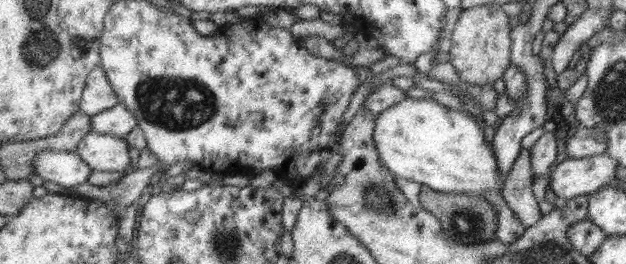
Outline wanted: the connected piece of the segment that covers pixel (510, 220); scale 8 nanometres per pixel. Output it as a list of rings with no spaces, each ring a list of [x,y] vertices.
[[[489,192],[489,194],[485,194],[484,198],[497,211],[497,232],[495,232],[495,239],[503,244],[519,241],[526,228],[515,218],[515,213],[507,208],[500,192]]]

